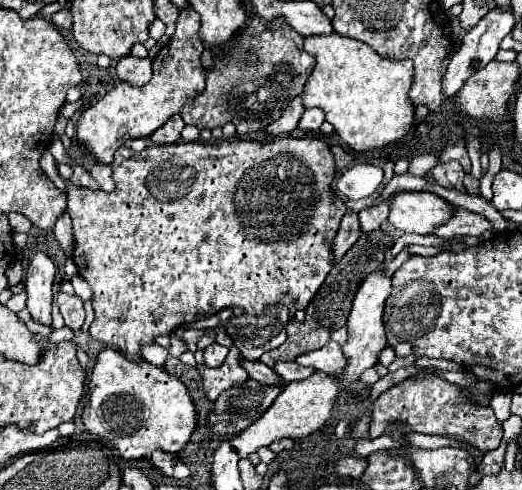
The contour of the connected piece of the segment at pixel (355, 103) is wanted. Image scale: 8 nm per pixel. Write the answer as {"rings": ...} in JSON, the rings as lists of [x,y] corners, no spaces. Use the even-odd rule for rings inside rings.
{"rings":[[[310,35],[304,49],[314,55],[316,67],[308,77],[302,103],[306,109],[320,107],[338,137],[354,151],[370,151],[390,145],[406,135],[414,123],[414,105],[408,99],[412,85],[412,61],[390,61],[376,55],[366,43],[330,35]]]}

